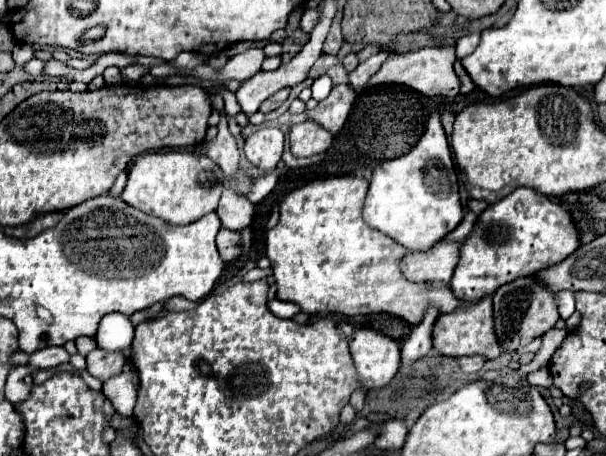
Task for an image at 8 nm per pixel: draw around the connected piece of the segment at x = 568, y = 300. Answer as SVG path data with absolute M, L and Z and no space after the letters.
M560 291L560 293L556 293L556 295L554 295L554 301L556 301L558 313L560 313L560 317L562 317L564 321L576 311L574 293L572 293L572 291Z

